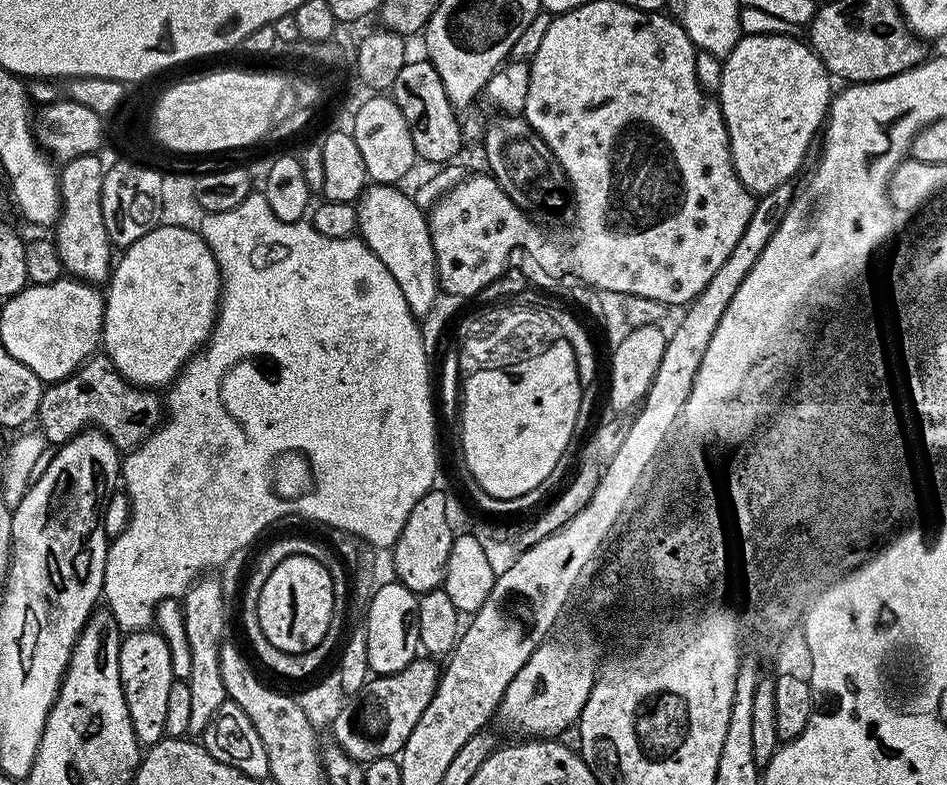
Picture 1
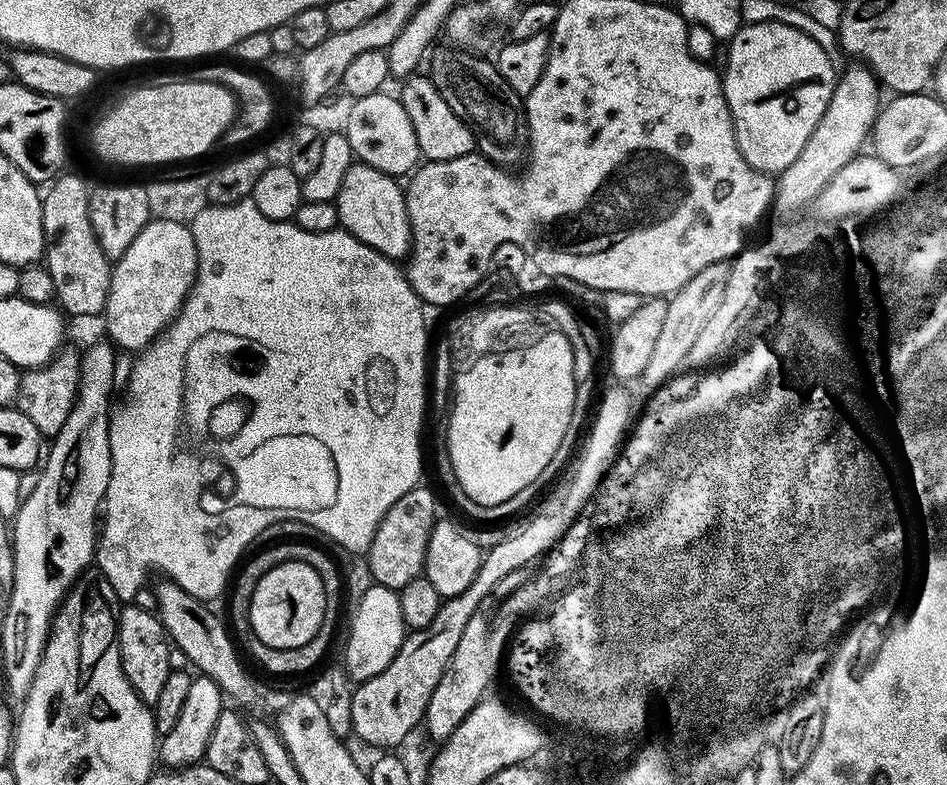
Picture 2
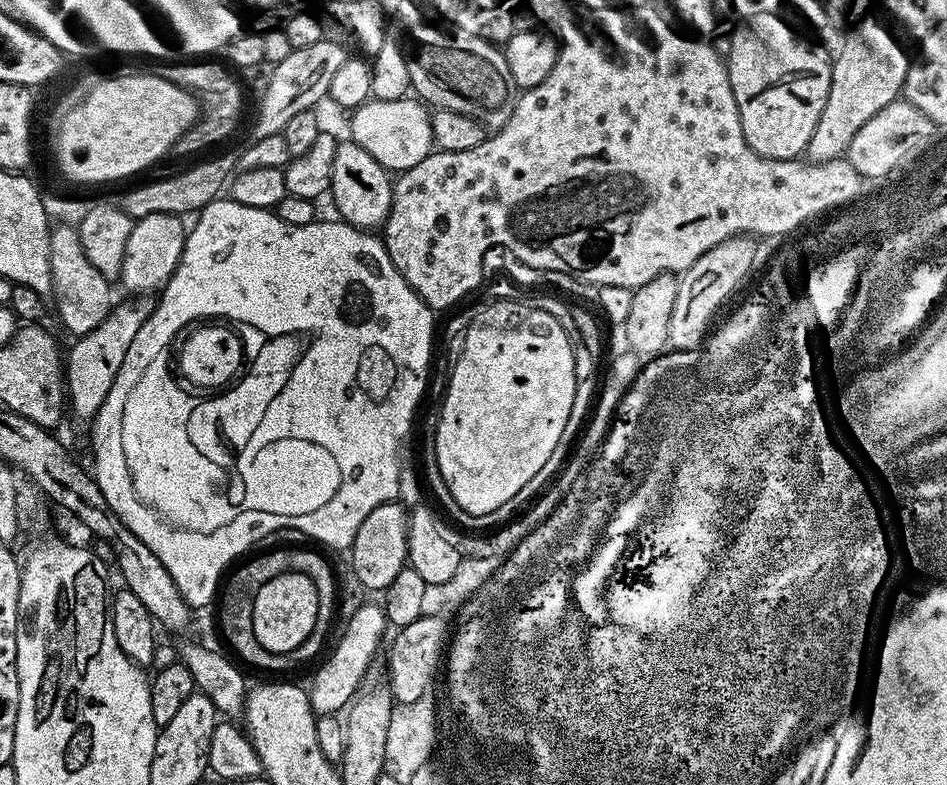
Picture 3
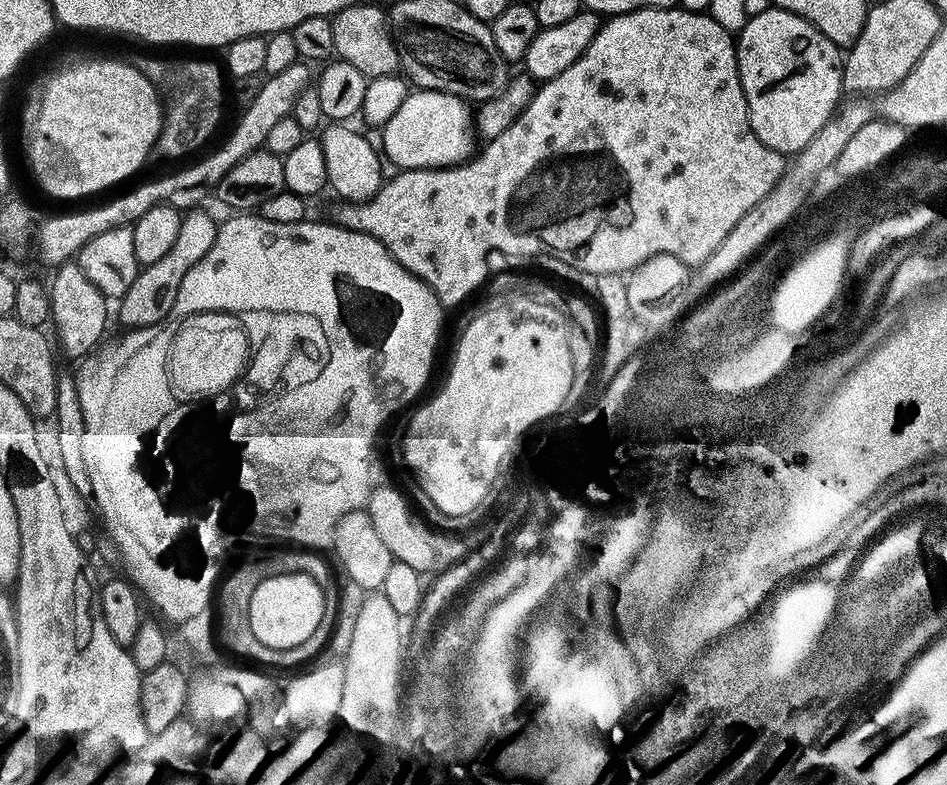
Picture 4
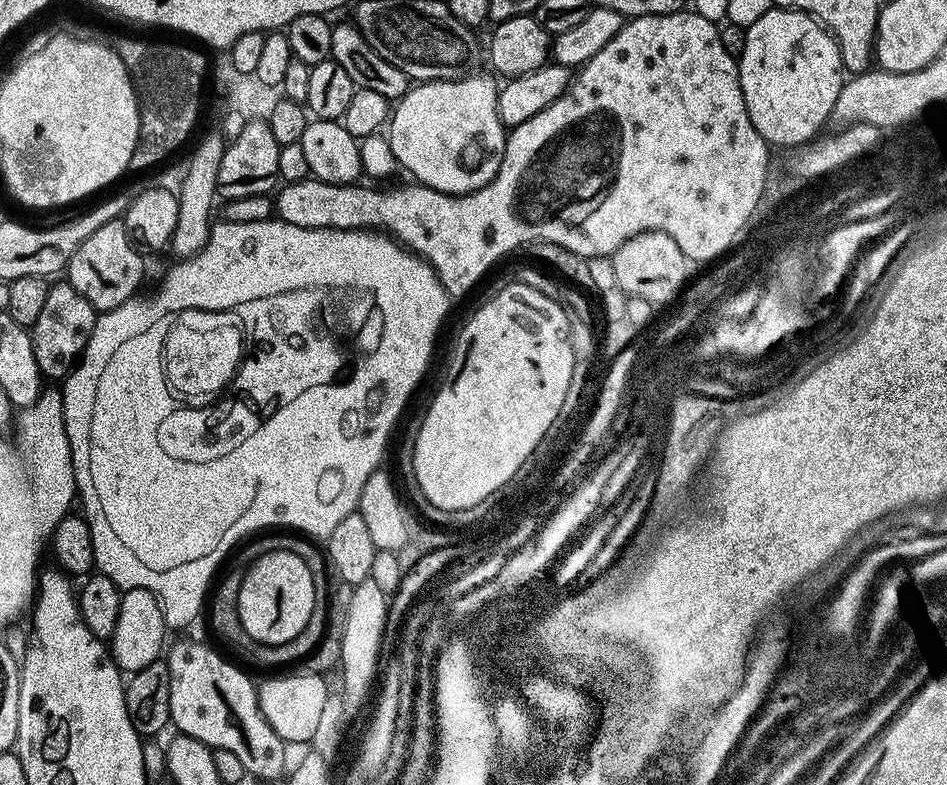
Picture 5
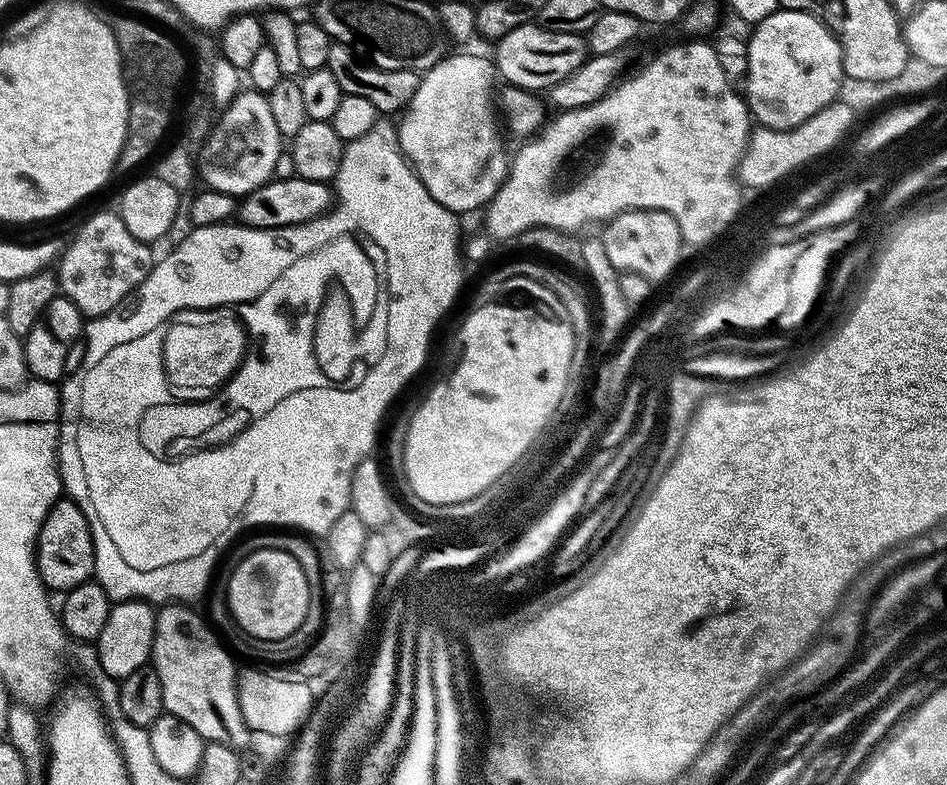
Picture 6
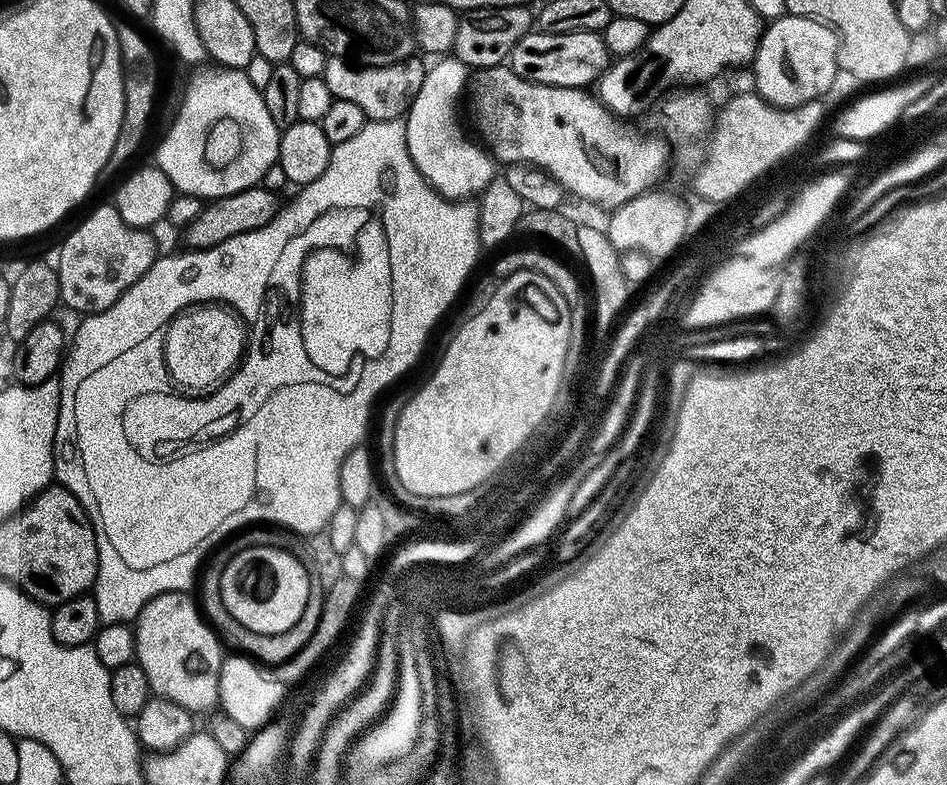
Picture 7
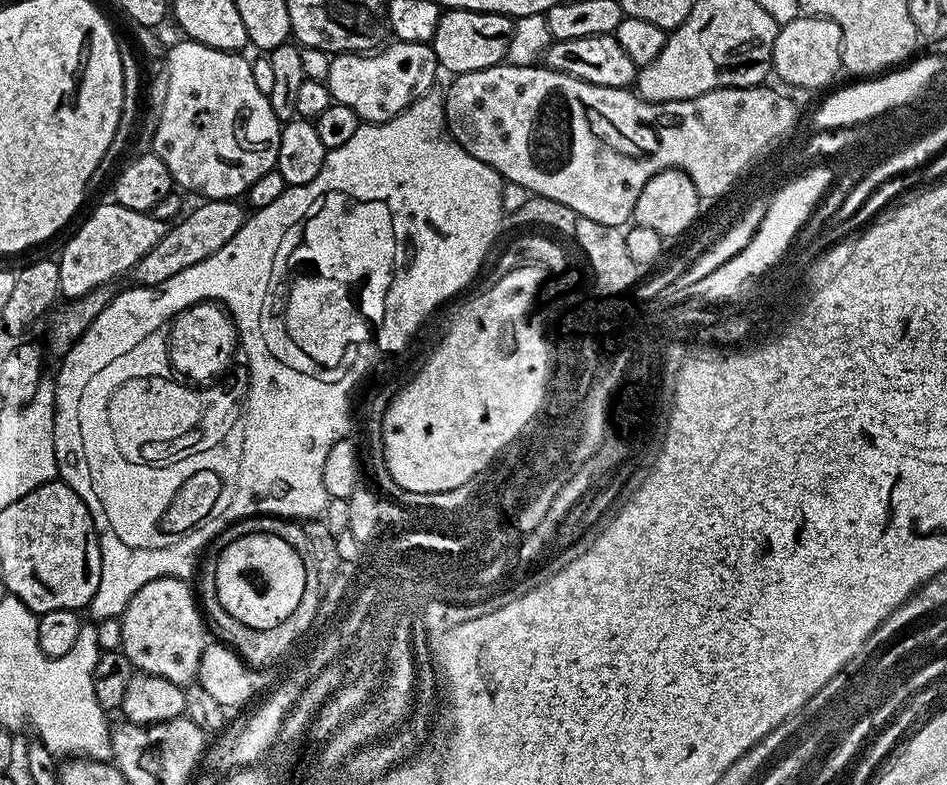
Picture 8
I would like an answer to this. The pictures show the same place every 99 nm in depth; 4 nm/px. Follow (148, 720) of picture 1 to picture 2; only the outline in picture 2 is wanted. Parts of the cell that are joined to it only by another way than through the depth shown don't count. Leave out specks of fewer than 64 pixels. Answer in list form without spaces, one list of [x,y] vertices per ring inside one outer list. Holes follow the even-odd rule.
[[[128,602],[119,609],[116,618],[116,645],[120,651],[124,676],[130,682],[134,694],[138,694],[143,704],[151,706],[158,702],[163,683],[172,671],[168,653],[170,640],[159,617],[153,611],[148,612],[138,605],[136,602]]]

